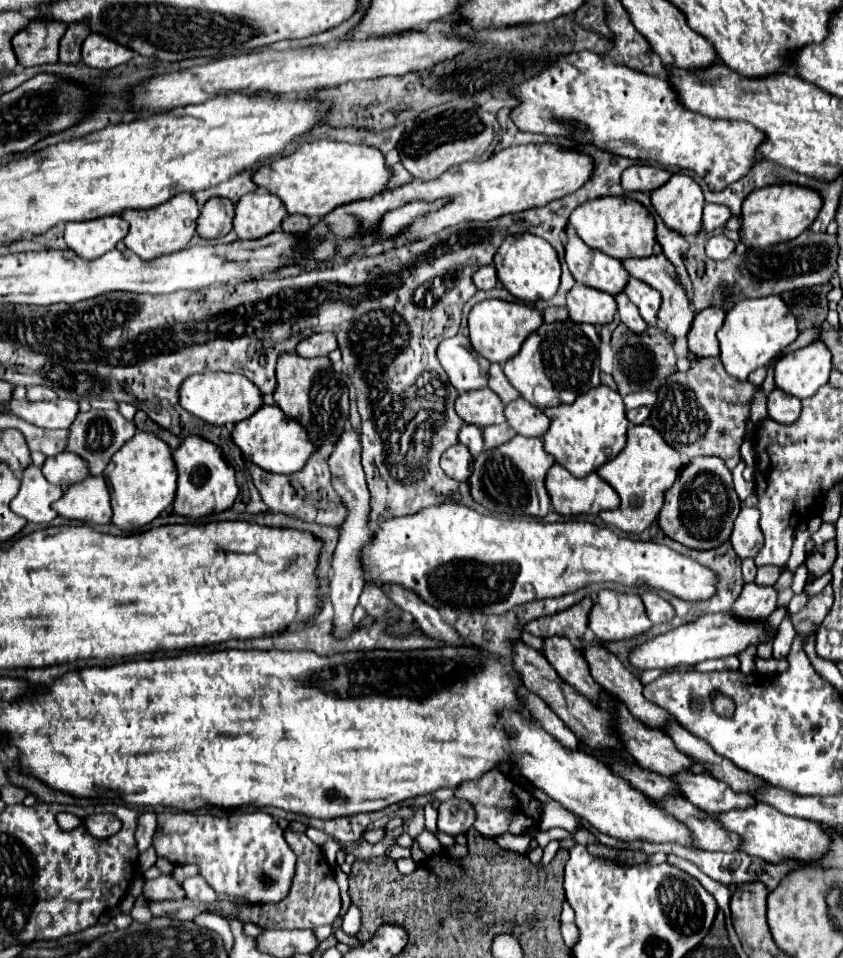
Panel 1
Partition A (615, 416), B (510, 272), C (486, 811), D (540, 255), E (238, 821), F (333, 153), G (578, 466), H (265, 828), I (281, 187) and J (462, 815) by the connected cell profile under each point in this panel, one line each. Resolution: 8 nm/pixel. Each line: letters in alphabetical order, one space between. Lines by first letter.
A G
B D
C
E H
F I
J

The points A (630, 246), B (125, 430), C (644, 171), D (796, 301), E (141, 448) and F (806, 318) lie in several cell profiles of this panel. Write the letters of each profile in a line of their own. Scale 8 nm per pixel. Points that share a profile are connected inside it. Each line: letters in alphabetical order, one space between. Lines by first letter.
A
B
C
D F
E

